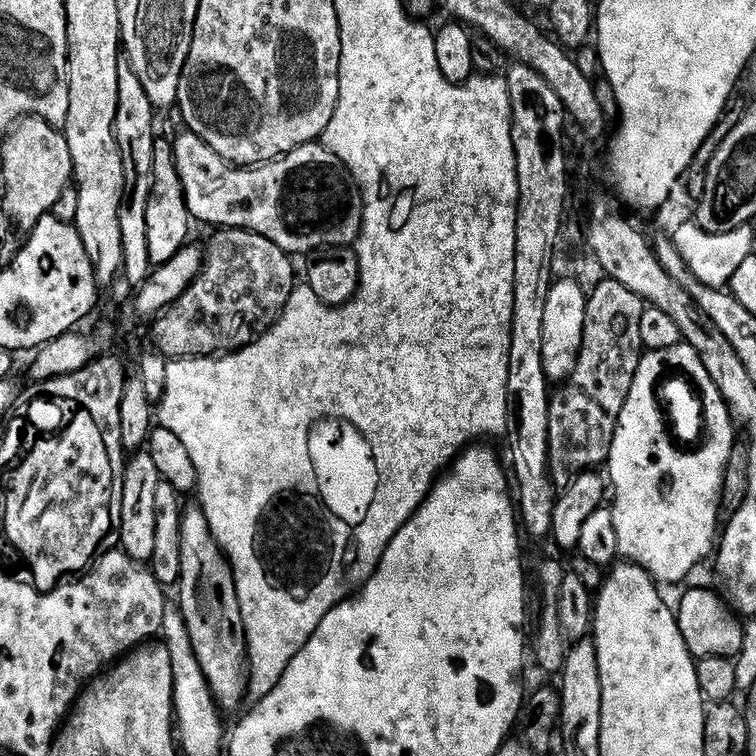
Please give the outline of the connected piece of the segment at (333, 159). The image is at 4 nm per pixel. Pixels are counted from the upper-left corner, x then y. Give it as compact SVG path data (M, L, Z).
M180 130L180 133L174 136L172 140L172 157L176 163L176 173L182 182L184 201L188 207L188 215L193 221L201 220L204 224L216 224L212 226L215 226L217 229L245 228L248 232L262 234L262 238L274 242L274 246L278 246L283 252L289 254L297 254L296 252L312 252L311 254L316 254L321 250L330 248L346 248L355 245L356 239L360 237L360 221L362 219L360 189L352 183L352 177L349 176L348 171L344 169L344 164L338 162L338 158L334 154L330 154L326 151L323 143L313 142L303 144L302 146L298 146L294 151L287 152L283 158L271 161L267 164L259 166L233 166L229 164L227 160L223 160L209 144L202 142L202 138L198 138L198 134L187 130Z

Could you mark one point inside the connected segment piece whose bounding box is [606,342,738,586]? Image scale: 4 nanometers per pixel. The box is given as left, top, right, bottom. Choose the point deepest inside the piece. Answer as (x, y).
(665, 511)

